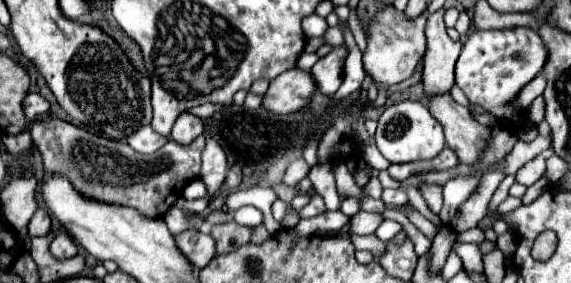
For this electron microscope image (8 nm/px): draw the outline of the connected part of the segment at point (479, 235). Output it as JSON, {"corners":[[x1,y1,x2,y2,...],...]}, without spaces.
{"corners":[[475,227,463,232,458,232,456,234,456,240,461,243,480,244,485,239,485,235,479,227]]}

